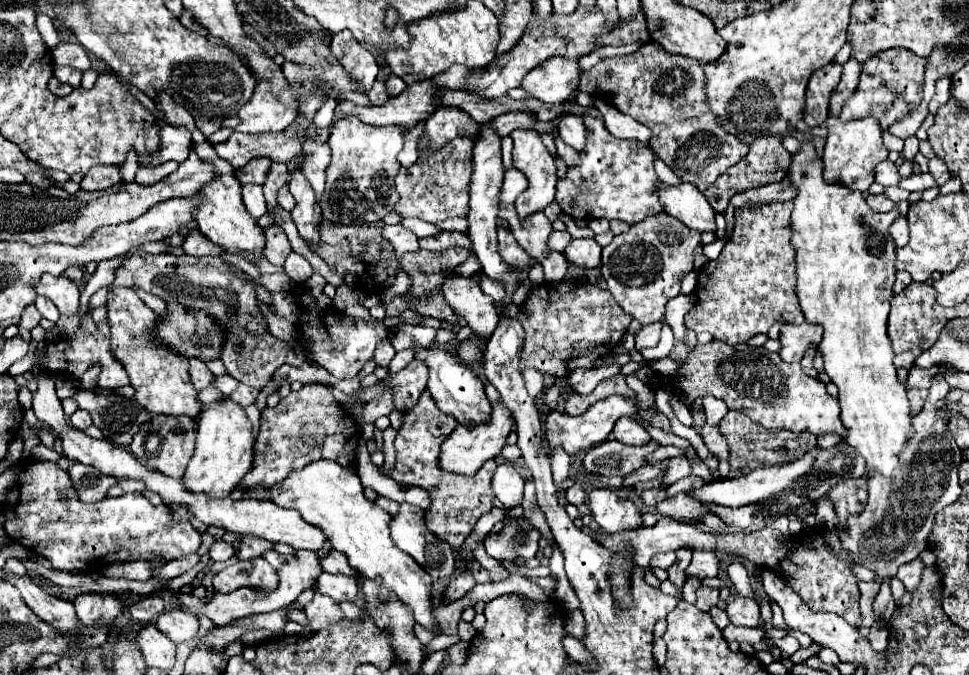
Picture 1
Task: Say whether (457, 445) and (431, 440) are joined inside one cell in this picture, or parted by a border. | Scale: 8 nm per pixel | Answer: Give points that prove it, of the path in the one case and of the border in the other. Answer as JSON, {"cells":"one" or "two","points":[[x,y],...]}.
{"cells":"two","points":[[458,426],[440,445],[438,462]]}

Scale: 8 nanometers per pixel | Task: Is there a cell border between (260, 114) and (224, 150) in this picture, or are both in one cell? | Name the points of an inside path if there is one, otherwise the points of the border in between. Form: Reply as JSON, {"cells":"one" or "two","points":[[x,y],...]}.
{"cells":"two","points":[[235,130],[245,134],[269,134],[278,131],[288,130],[289,128],[291,128]]}

